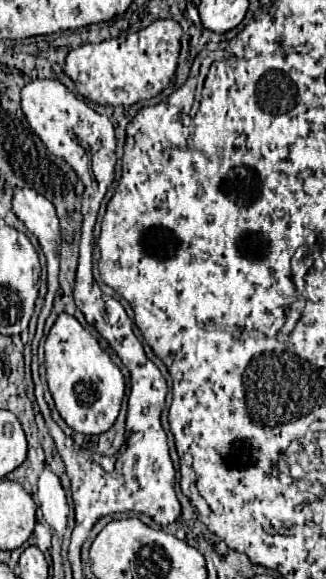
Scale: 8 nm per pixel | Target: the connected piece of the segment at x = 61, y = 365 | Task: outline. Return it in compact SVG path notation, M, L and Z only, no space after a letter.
M62 312L56 318L46 338L44 366L56 410L72 430L102 434L116 422L124 398L124 376L108 352L100 348L98 340L74 316Z

